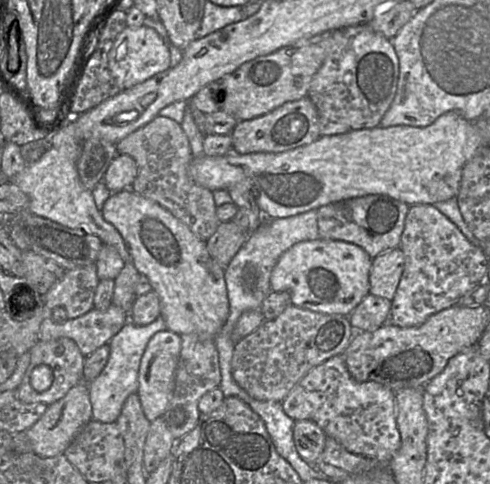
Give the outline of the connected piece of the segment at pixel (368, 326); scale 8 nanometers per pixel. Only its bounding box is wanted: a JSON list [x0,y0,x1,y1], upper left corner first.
[349,293,392,330]

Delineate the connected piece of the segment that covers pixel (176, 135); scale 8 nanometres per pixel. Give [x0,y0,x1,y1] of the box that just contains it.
[116,115,220,242]

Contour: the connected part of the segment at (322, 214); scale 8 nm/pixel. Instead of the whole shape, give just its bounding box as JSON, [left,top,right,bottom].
[317,194,409,258]

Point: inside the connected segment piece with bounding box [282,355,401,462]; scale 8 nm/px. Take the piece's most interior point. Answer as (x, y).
(362, 416)

